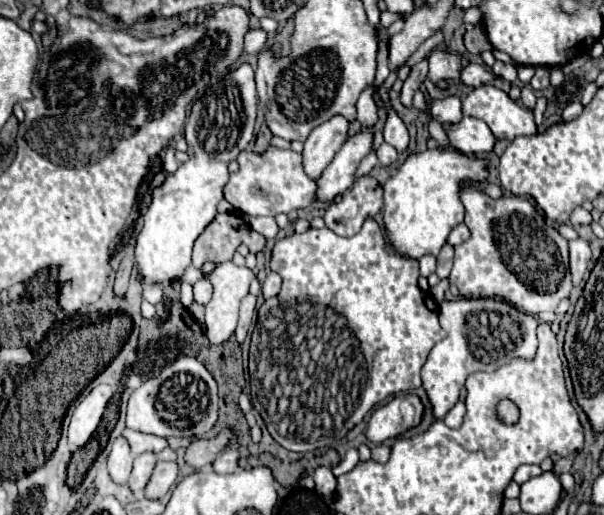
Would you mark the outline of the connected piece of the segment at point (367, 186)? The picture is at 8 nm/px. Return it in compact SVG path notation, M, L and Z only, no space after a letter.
M358 177L340 203L332 203L324 215L326 227L342 237L352 237L360 231L362 223L376 217L382 209L382 187L370 177Z

